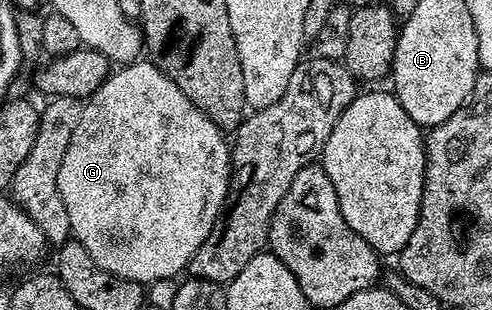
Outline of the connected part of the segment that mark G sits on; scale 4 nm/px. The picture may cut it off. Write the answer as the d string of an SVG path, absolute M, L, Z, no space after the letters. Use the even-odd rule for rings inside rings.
M141 58L130 62L116 70L110 71L108 78L95 90L93 96L84 101L79 126L75 126L75 134L71 134L71 143L67 146L67 154L63 154L63 166L59 166L57 181L59 182L59 198L63 198L63 206L67 206L67 218L72 239L77 240L103 266L103 270L111 270L119 278L127 278L139 282L143 286L155 283L159 279L177 278L188 269L191 258L199 246L203 246L203 238L211 234L211 226L215 226L217 217L225 207L225 197L229 194L229 177L231 175L231 144L226 133L207 114L203 114L148 59Z

